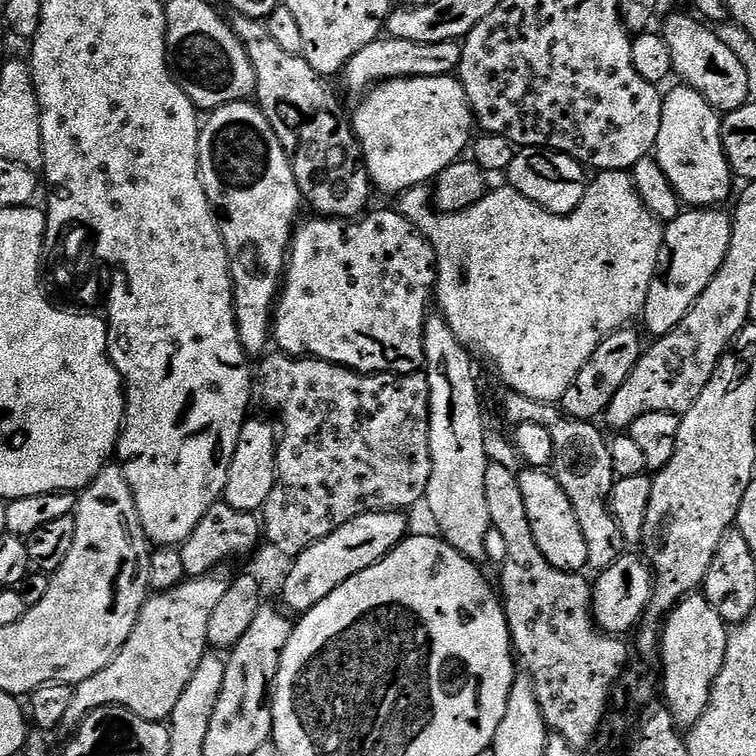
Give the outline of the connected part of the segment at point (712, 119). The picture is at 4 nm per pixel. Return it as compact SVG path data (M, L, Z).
M679 87L663 97L662 126L658 126L655 158L662 170L666 170L670 186L674 186L678 198L689 209L723 205L723 200L732 192L734 177L724 153L721 117L698 90Z

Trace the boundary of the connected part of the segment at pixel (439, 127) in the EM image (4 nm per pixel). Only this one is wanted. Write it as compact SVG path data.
M455 75L403 76L377 84L351 113L352 128L364 152L364 164L373 185L384 192L408 192L419 184L435 181L446 166L456 163L469 151L474 139L474 117L468 95Z

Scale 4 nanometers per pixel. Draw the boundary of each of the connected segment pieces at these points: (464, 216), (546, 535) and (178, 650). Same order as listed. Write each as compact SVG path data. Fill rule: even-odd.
M584 167L584 173L589 184L588 189L582 202L568 216L547 212L545 208L530 202L530 198L518 194L510 186L503 186L504 188L498 189L497 192L496 189L489 191L488 195L465 212L432 210L428 216L428 228L426 227L426 235L436 255L434 296L438 304L440 300L440 310L454 334L463 342L465 348L489 356L496 363L501 378L512 387L509 389L515 395L547 404L556 404L564 397L566 390L570 390L570 382L578 378L578 370L586 366L590 354L598 350L598 346L609 334L631 325L632 319L635 316L637 319L643 313L646 294L650 294L650 282L658 275L656 263L660 260L660 252L662 260L662 253L665 251L665 225L657 220L654 214L650 214L628 172L599 172L596 167Z
M529 467L523 471L519 473L522 503L526 505L526 518L530 518L530 530L534 530L538 550L546 554L546 562L550 562L550 566L563 572L583 573L588 568L586 537L582 534L582 526L578 526L578 517L574 515L574 506L570 506L570 498L566 498L566 490L562 490L551 471Z
M217 570L206 576L185 579L183 584L149 595L138 614L138 622L122 650L94 678L86 678L72 689L73 701L62 728L71 734L94 710L119 706L129 708L147 720L167 721L172 715L186 682L194 678L194 670L209 651L210 614L222 602L230 576Z

